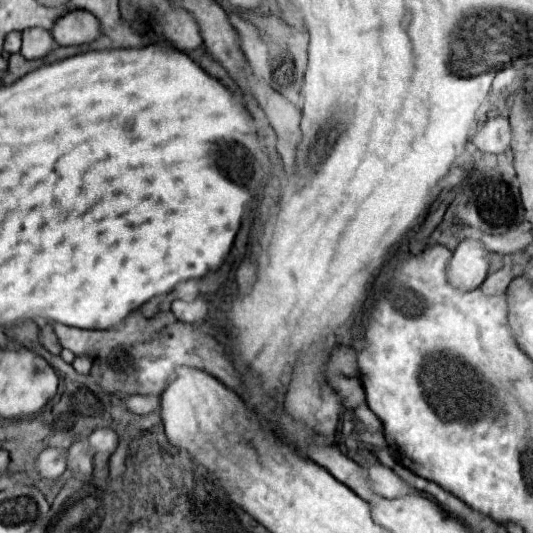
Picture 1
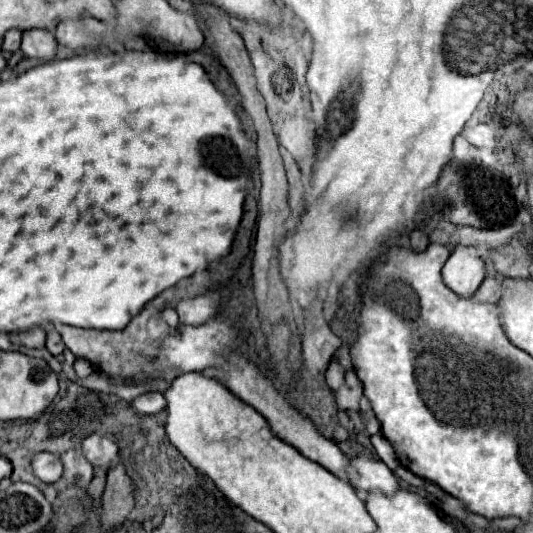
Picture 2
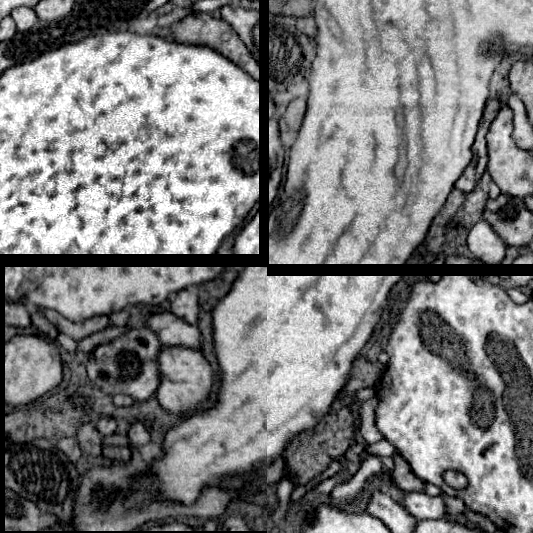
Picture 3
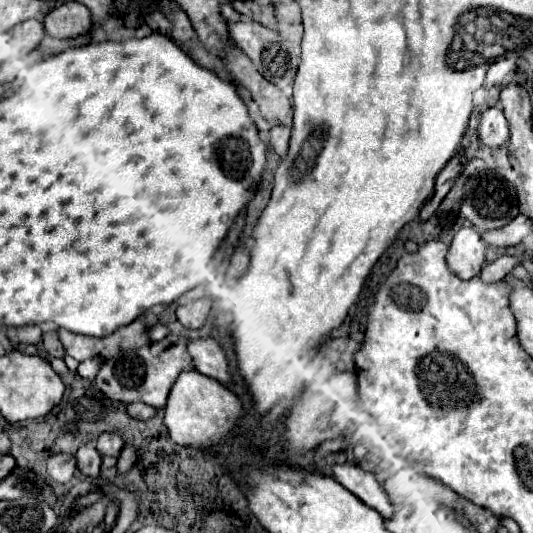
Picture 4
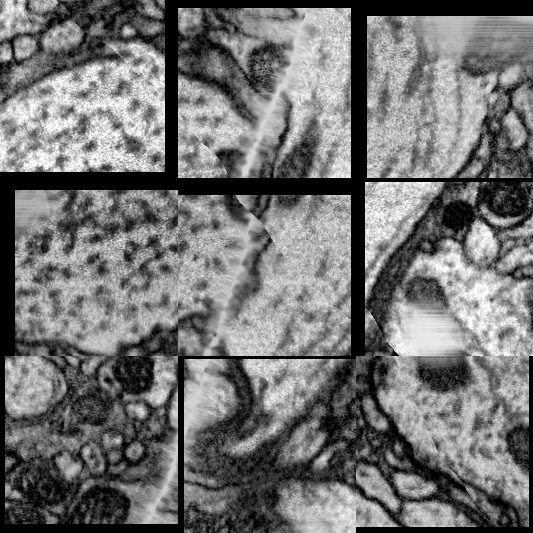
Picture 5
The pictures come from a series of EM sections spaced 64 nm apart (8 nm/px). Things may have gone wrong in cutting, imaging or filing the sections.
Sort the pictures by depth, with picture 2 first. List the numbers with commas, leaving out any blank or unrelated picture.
2, 1, 4, 5, 3

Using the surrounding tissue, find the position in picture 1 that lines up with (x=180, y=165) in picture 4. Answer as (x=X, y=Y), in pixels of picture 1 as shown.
(x=186, y=172)

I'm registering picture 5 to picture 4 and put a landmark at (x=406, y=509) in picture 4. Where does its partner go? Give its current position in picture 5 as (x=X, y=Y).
(x=403, y=499)

